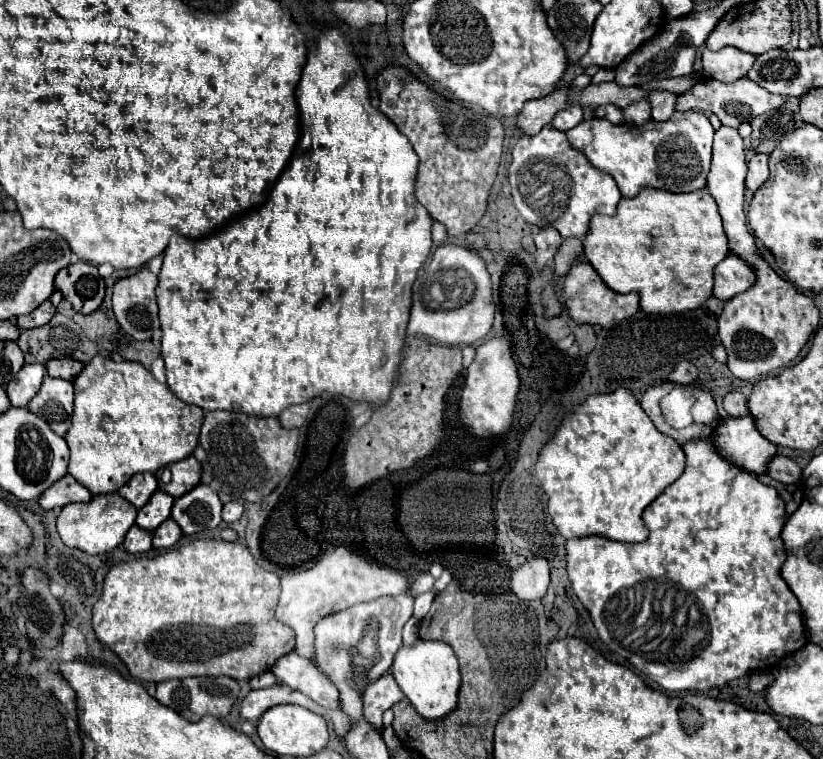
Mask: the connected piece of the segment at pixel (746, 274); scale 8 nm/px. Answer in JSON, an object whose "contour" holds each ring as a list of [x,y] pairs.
{"contour":[[[729,255],[725,257],[717,267],[715,267],[715,287],[713,287],[713,295],[717,299],[729,301],[731,297],[735,297],[737,293],[743,293],[745,289],[755,285],[755,273],[753,267],[737,257],[737,255]]]}

